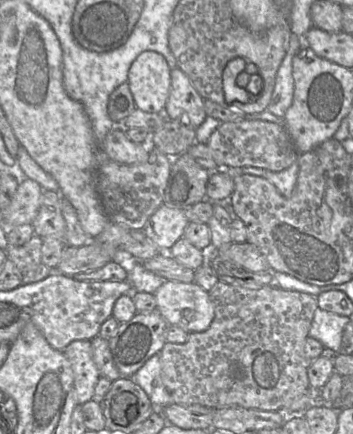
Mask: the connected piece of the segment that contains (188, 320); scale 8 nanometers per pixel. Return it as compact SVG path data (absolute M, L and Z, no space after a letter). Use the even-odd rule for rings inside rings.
M168 280L154 296L156 309L168 324L189 333L207 330L215 317L209 292L195 282Z

